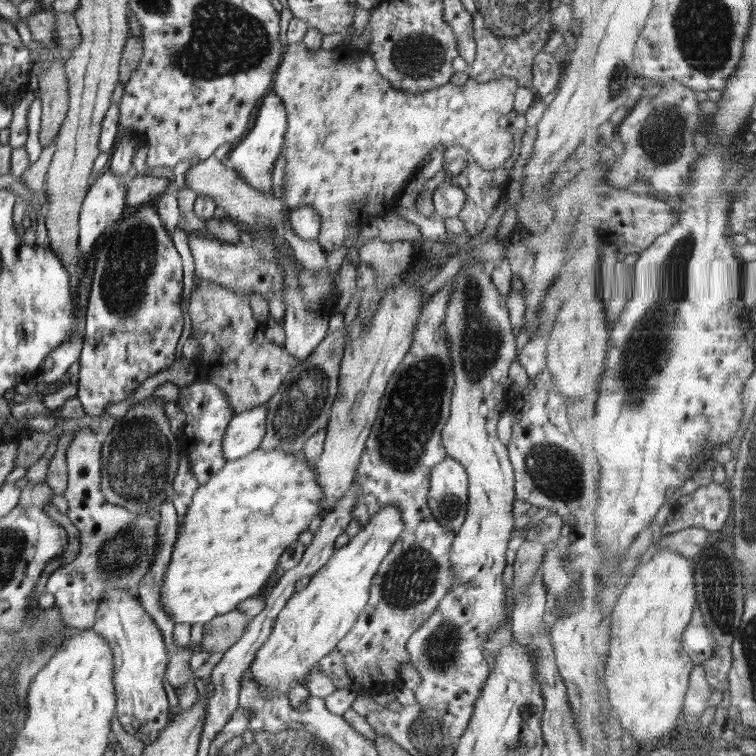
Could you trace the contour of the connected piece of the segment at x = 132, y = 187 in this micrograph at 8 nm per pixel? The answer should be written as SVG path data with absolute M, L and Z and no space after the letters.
M137 174L126 182L126 205L131 210L138 208L161 195L169 186L170 181L167 178Z

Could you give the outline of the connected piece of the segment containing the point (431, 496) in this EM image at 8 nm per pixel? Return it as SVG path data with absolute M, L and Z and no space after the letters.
M447 456L432 467L427 502L438 523L450 527L454 536L466 518L468 485L466 469L458 460Z

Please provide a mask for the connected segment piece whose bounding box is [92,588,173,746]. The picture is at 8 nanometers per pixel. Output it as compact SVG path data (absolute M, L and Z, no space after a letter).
M106 588L95 616L92 629L110 644L114 656L112 684L116 694L116 716L128 734L147 746L162 729L166 729L173 713L162 682L168 664L168 650L162 631L144 609L139 591Z

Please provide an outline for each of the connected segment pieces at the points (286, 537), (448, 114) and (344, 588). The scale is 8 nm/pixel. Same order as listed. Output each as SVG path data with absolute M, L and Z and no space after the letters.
M256 448L250 454L227 461L208 482L199 485L179 526L172 560L168 564L160 602L162 610L176 624L204 624L214 617L236 610L238 603L260 594L272 571L278 566L282 552L310 523L322 514L322 488L316 482L316 466L308 468L305 454L296 456L284 450Z
M296 42L296 44L290 43L287 45L282 59L281 66L278 68L272 82L272 92L282 99L287 112L287 130L284 136L284 144L280 148L280 154L285 157L286 161L282 179L282 202L286 203L288 208L295 209L300 205L308 205L318 212L321 221L321 234L318 235L317 241L326 257L332 250L338 250L342 246L342 242L348 238L352 228L366 226L368 222L374 222L374 218L378 218L378 214L386 214L386 211L392 210L396 198L403 192L407 183L410 182L418 163L438 144L442 143L444 150L452 145L465 147L474 154L474 157L476 157L484 170L494 170L494 168L502 166L514 152L514 137L512 137L512 133L499 125L500 117L512 111L514 94L516 94L516 90L519 87L513 79L503 77L488 83L478 83L469 79L465 86L462 87L454 86L448 82L438 89L406 94L402 90L392 88L392 84L389 84L388 80L376 71L374 60L372 60L370 55L344 57L342 52L328 51L322 48L314 50L314 52L312 50L308 52L304 42Z
M386 504L380 508L350 542L334 550L329 561L311 577L306 588L294 592L282 607L268 640L264 641L246 676L264 692L274 692L288 697L290 688L297 684L306 686L310 669L330 654L334 647L354 626L358 615L369 601L369 588L382 559L400 537L404 520L400 508Z

